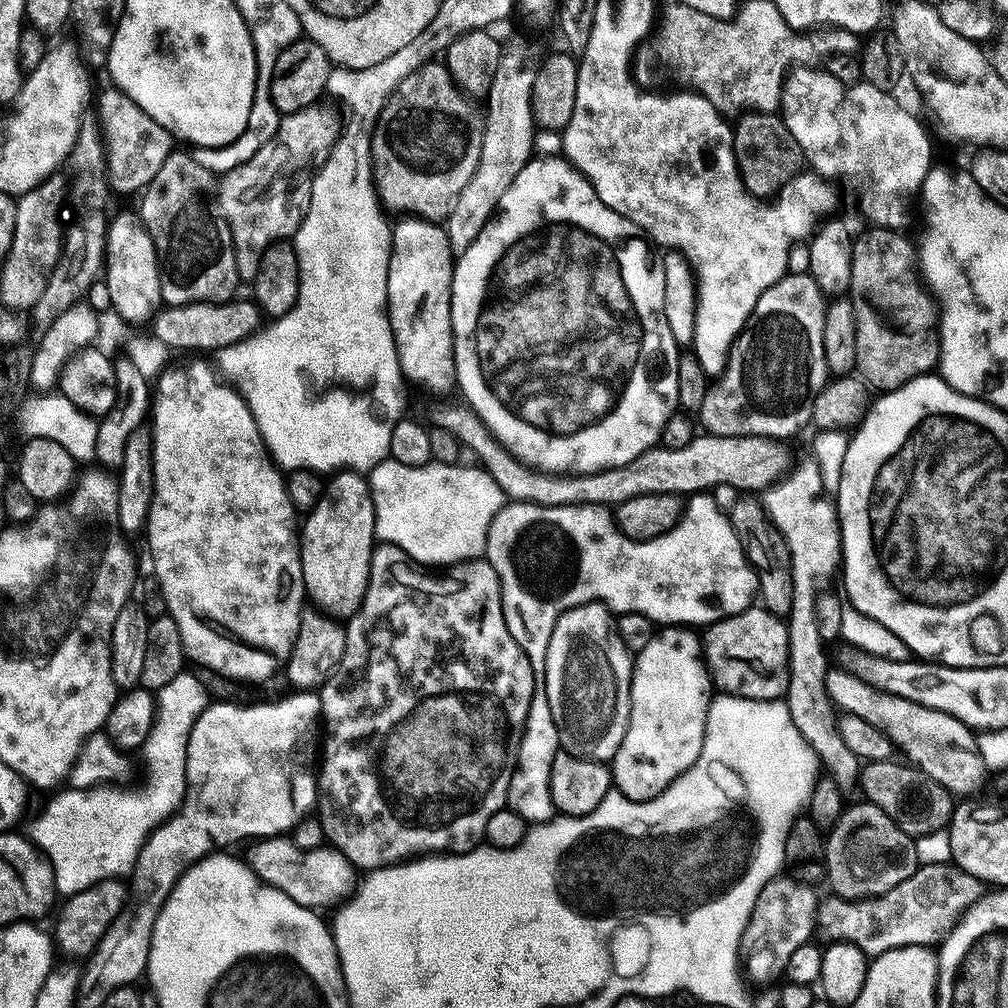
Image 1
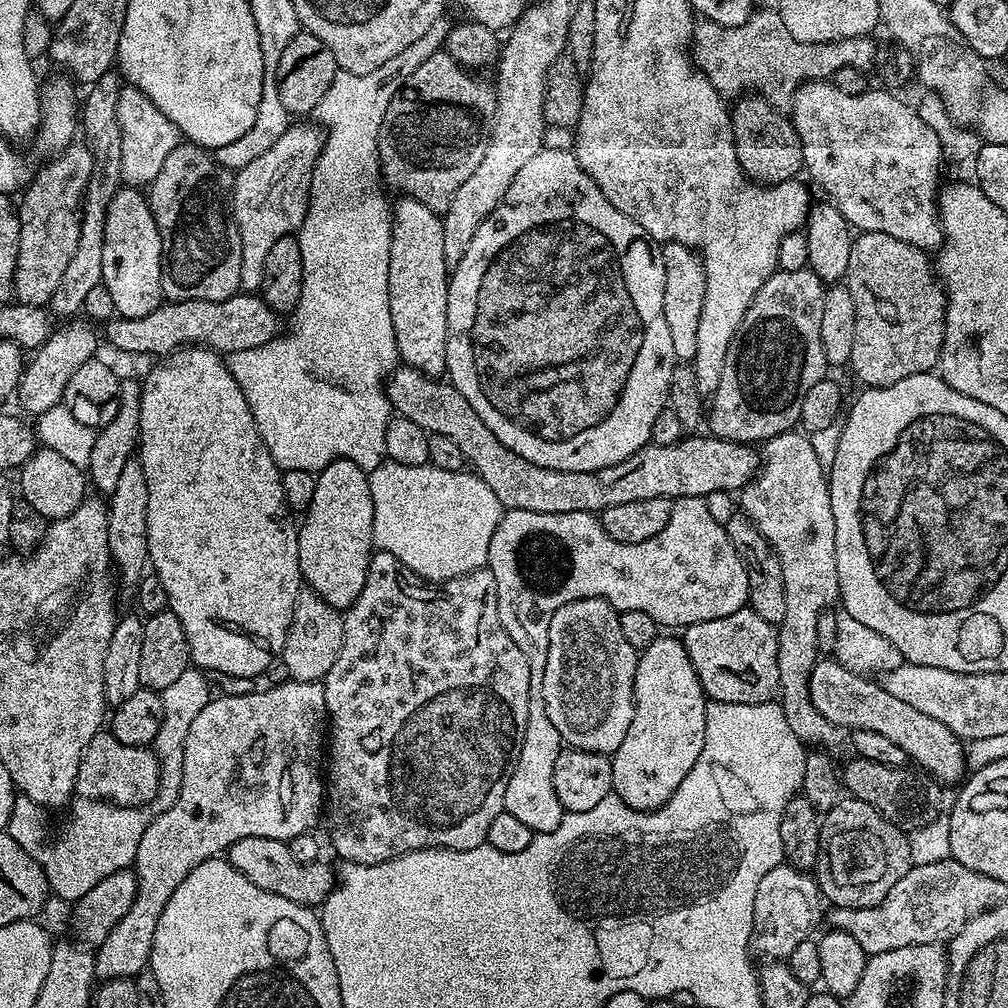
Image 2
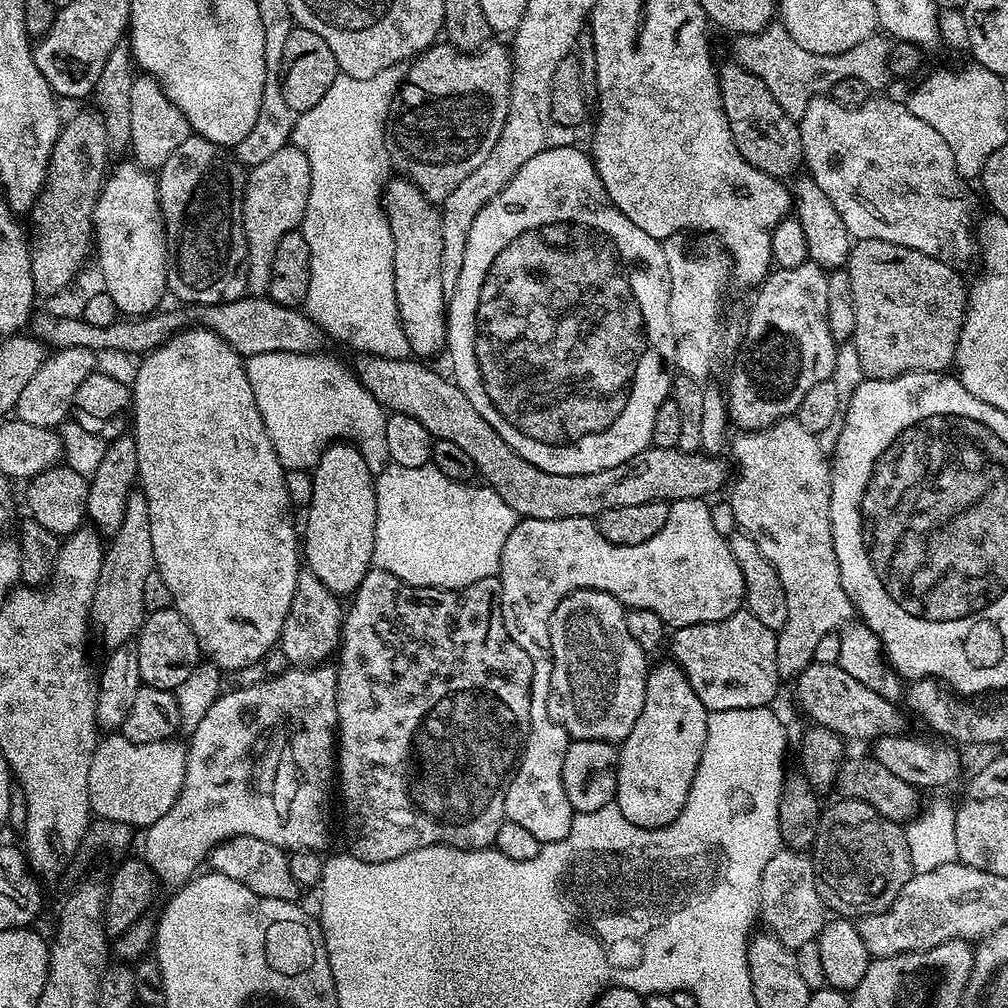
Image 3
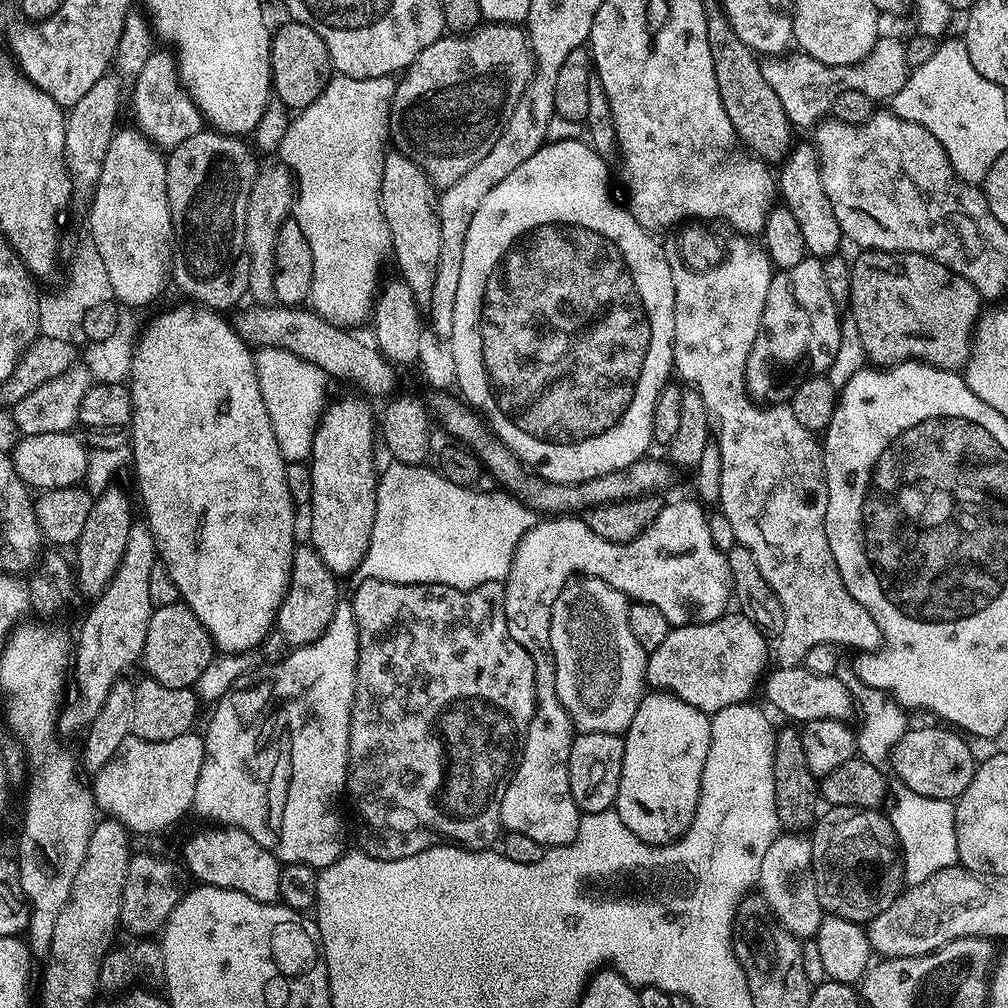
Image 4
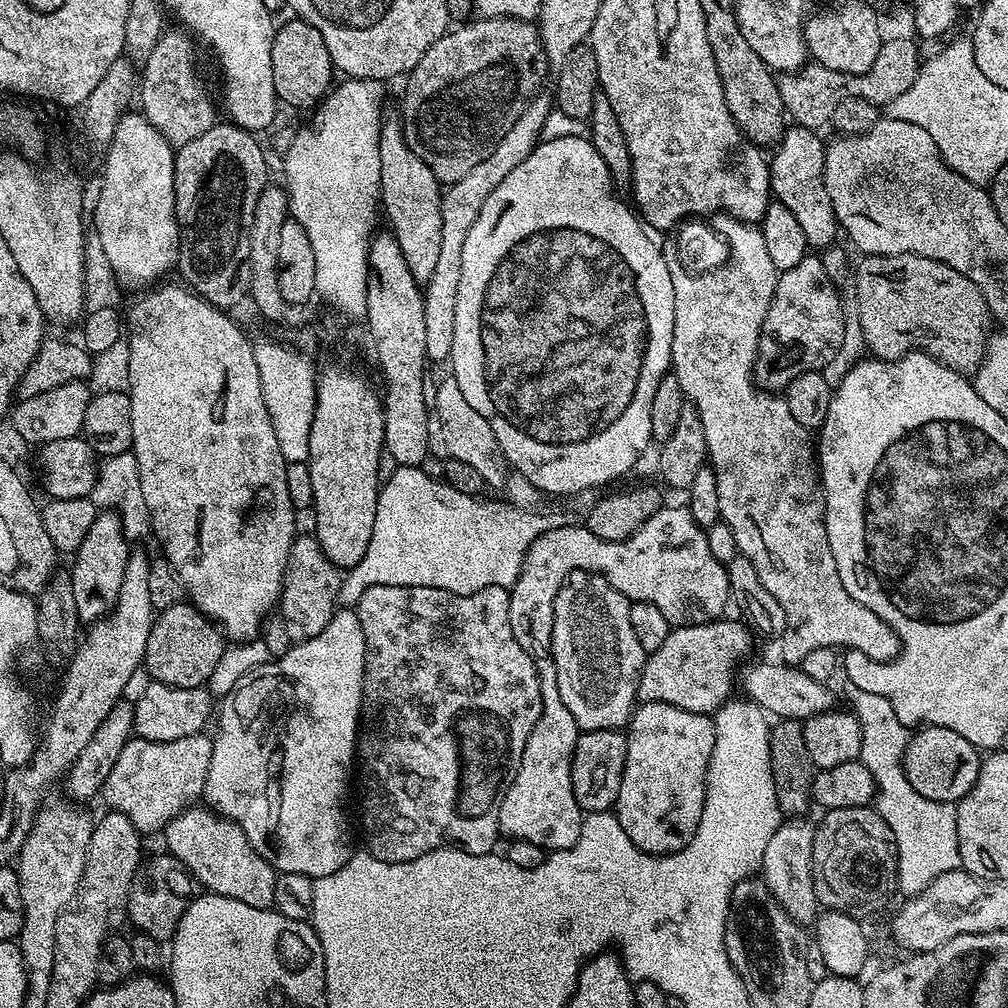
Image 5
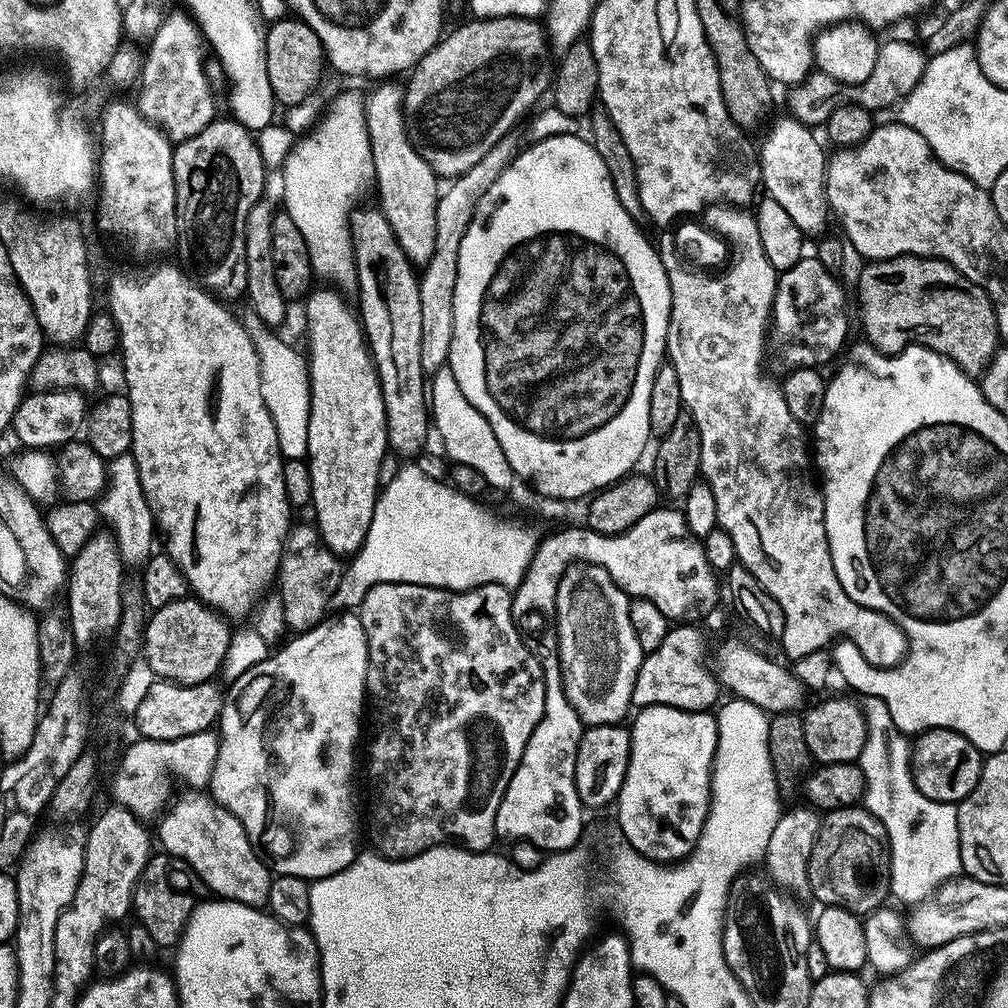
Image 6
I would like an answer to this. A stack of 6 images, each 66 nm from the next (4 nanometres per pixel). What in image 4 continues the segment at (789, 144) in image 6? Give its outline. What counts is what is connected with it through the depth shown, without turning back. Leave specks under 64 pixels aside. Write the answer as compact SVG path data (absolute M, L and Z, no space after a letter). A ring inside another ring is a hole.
M811 143L799 144L789 151L782 164L784 169L778 172L778 196L783 207L788 208L790 214L794 214L798 226L802 229L808 255L817 258L835 256L841 251L842 233L838 218L834 218L834 206L830 206L830 198L826 198L826 186L822 186L820 160L816 157L815 147Z

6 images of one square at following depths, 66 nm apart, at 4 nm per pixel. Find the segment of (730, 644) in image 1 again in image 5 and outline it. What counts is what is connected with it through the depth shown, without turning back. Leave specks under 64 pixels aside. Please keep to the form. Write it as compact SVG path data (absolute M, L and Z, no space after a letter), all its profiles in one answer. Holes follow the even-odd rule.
M717 618L709 624L685 624L673 627L666 642L662 642L662 646L658 646L658 650L650 653L644 661L644 668L640 672L639 699L654 704L673 704L675 708L685 708L687 712L715 713L720 705L733 695L732 675L736 672L736 663L752 648L753 633L749 625L728 619Z

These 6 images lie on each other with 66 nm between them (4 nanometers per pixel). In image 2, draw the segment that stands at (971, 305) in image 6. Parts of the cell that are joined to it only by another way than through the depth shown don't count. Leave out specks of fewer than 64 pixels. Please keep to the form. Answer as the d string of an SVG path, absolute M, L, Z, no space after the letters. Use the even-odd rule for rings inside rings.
M860 232L850 246L850 266L846 283L850 295L854 298L854 354L850 361L850 369L861 380L861 385L869 388L889 388L894 382L902 382L902 378L910 378L914 374L932 372L940 363L940 354L944 350L944 323L948 309L948 293L937 273L929 253L922 248L915 248L910 242L902 242L902 238L894 238L894 234L878 234L877 232Z

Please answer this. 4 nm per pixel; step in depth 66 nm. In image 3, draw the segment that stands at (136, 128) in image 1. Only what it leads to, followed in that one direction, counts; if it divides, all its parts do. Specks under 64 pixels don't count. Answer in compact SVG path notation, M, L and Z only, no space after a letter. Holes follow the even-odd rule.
M147 74L135 77L130 86L129 106L130 128L127 135L132 137L135 163L142 168L159 170L166 162L166 158L170 158L170 154L174 154L174 150L178 150L178 146L182 146L182 142L186 142L186 138L190 135L186 118L182 110L178 110L178 106L174 106L174 102L166 98L159 82Z

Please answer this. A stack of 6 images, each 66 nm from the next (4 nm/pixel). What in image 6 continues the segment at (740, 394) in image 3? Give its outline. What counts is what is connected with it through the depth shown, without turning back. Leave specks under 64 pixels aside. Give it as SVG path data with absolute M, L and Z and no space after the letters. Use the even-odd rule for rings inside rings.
M815 258L802 259L790 270L779 273L770 340L773 345L776 343L777 354L792 368L816 368L827 360L835 361L849 339L848 296L832 276L835 275L829 268Z

